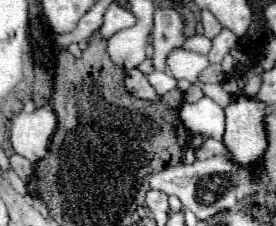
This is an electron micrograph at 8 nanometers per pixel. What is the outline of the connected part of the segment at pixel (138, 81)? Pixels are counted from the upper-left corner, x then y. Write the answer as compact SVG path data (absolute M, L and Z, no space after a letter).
M131 69L131 71L127 73L125 85L127 85L127 89L129 89L129 91L131 91L135 97L149 99L149 101L159 99L159 97L157 97L157 93L155 93L155 89L149 85L147 77L145 77L145 75L143 75L139 69Z

